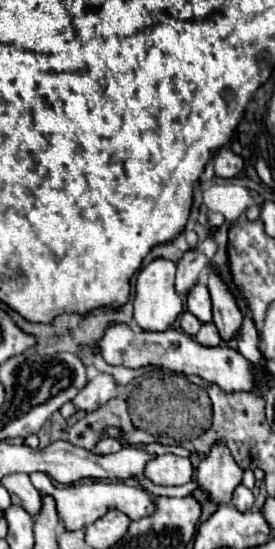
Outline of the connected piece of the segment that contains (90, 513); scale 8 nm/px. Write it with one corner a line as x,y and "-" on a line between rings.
35,472
29,475
32,484
39,491
48,491
56,503
58,503
58,517
64,525
66,531
78,531
84,529
86,525
94,523
96,519
100,519
102,515
106,515
106,511
110,509
120,509
122,513
126,513
130,519
142,519
146,515
150,515
150,511
154,511
154,503
148,497
146,491
142,491
140,487
128,485
128,483
102,483
102,481
94,481
94,483
82,483
82,485
66,485
66,487
53,486
47,474

